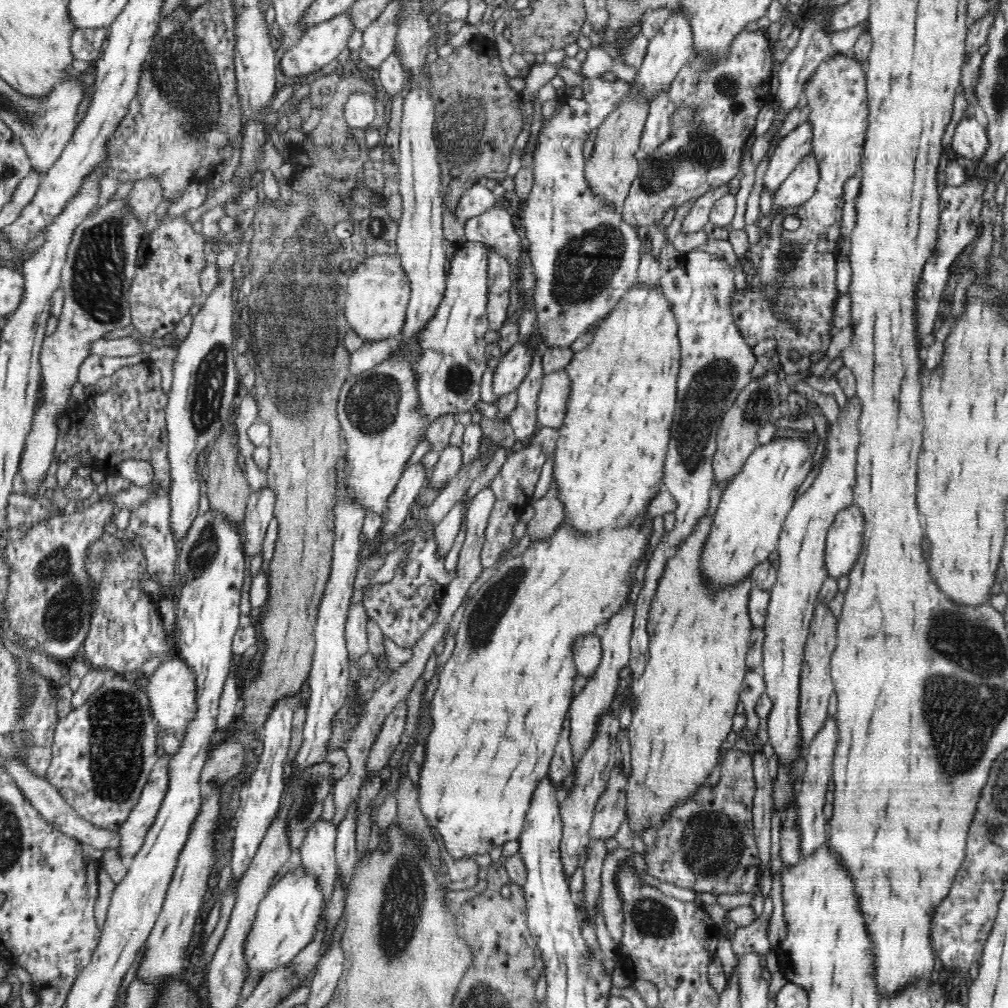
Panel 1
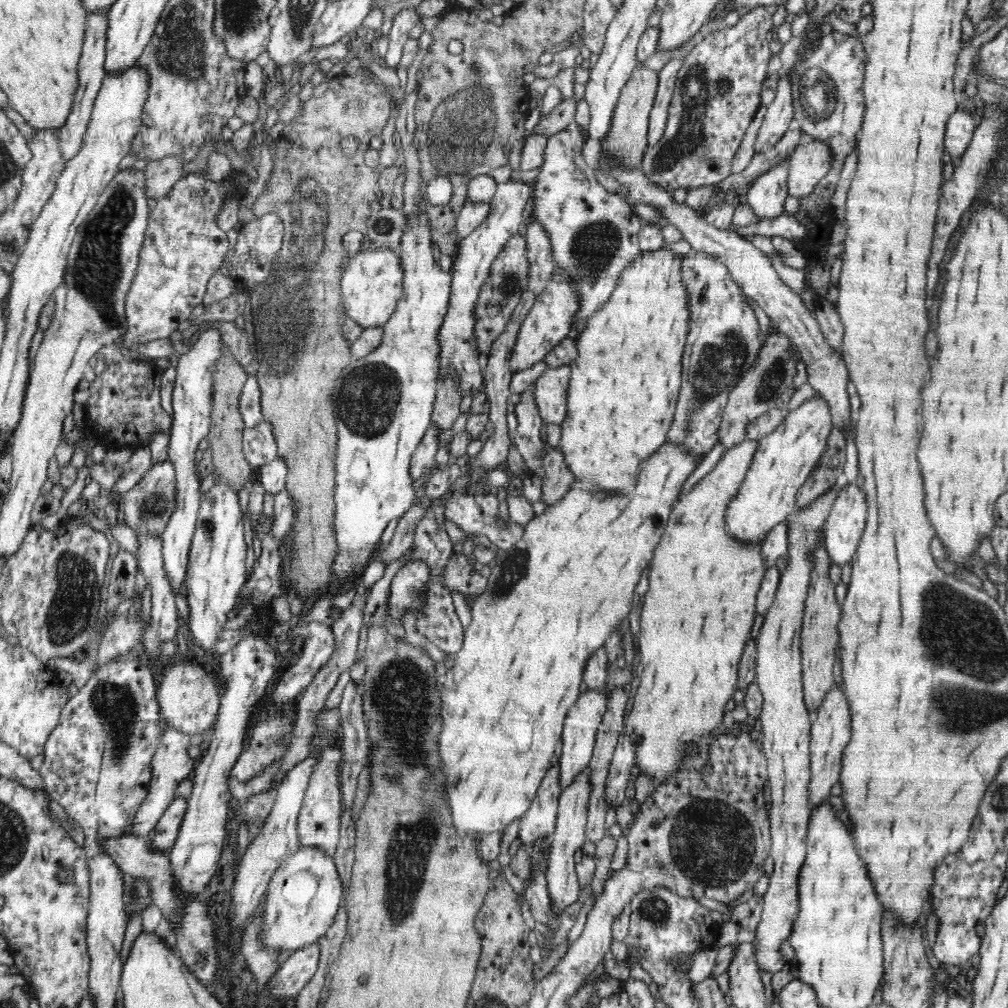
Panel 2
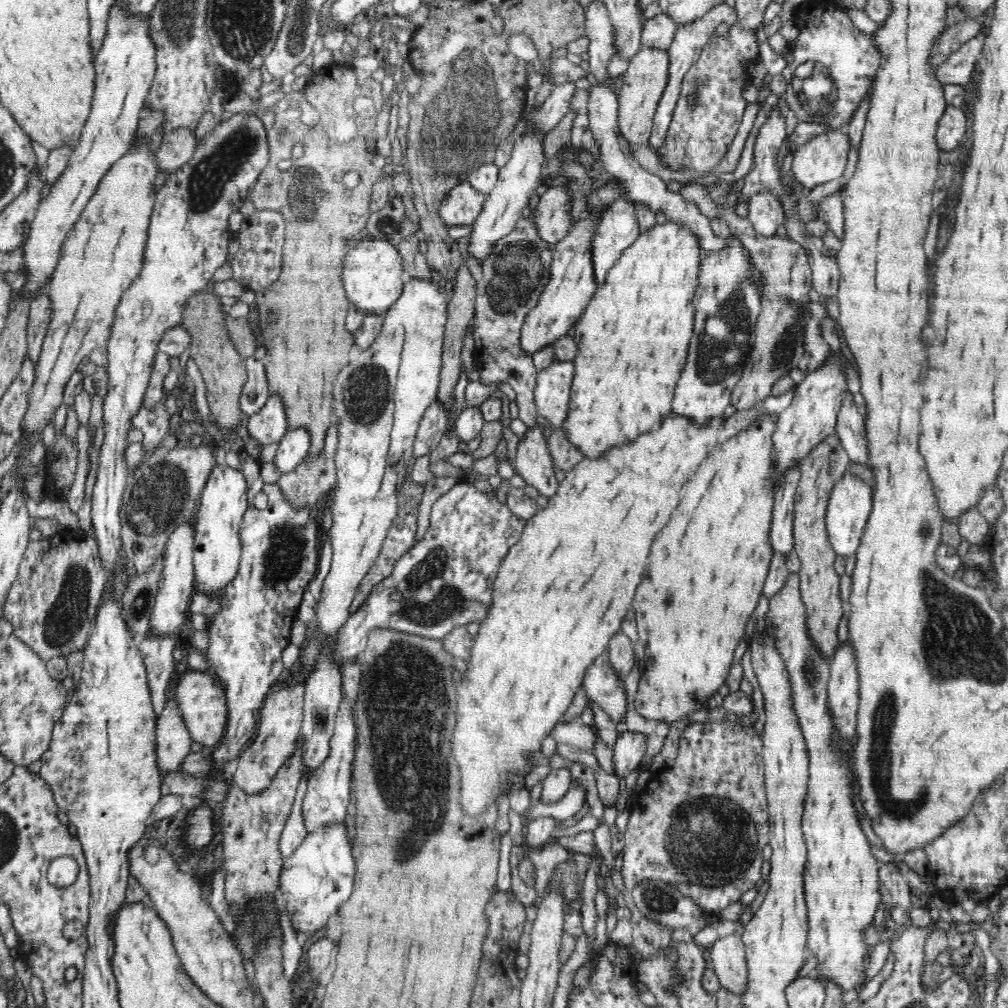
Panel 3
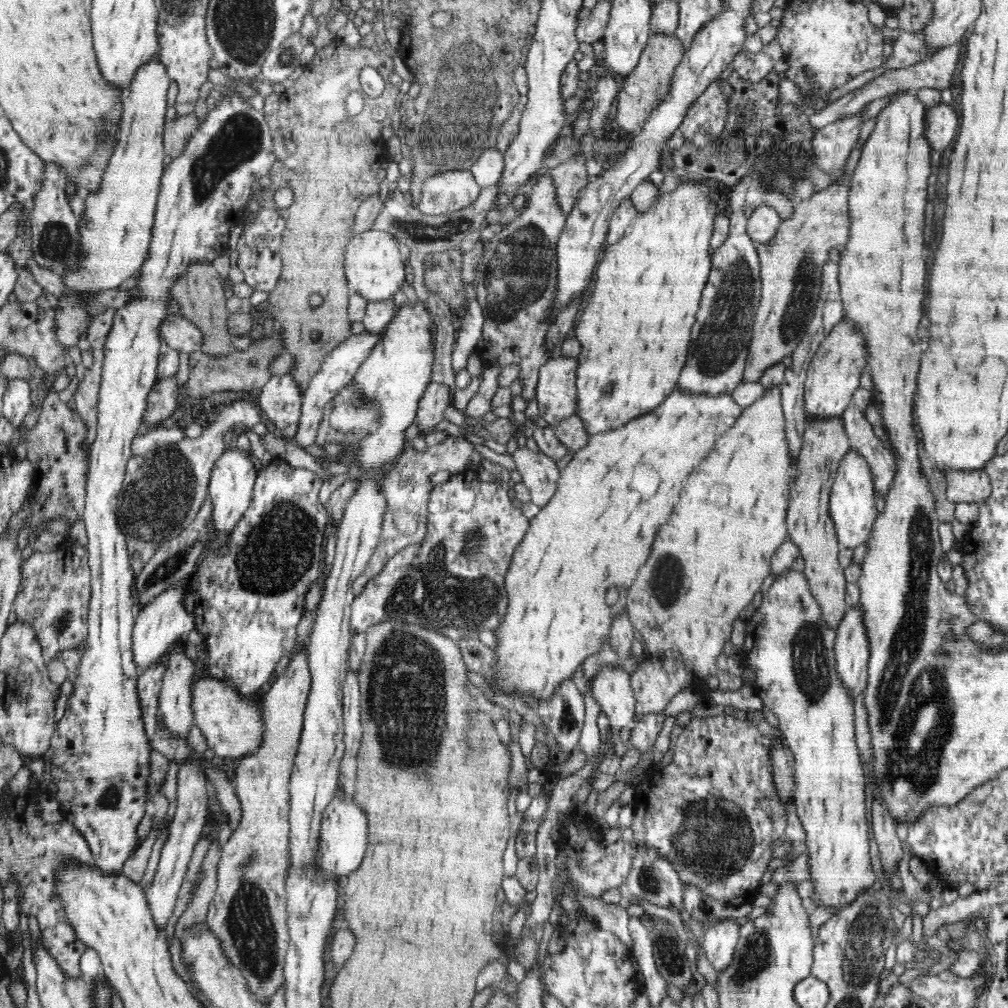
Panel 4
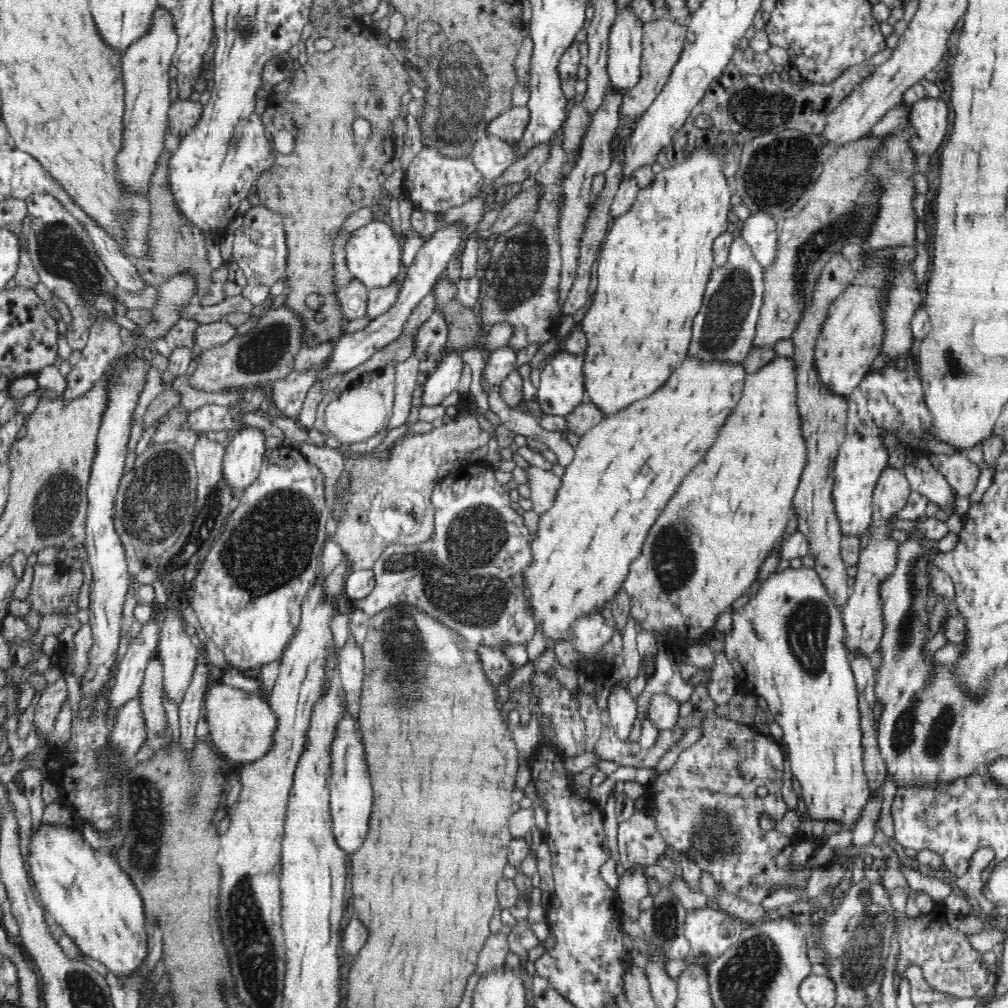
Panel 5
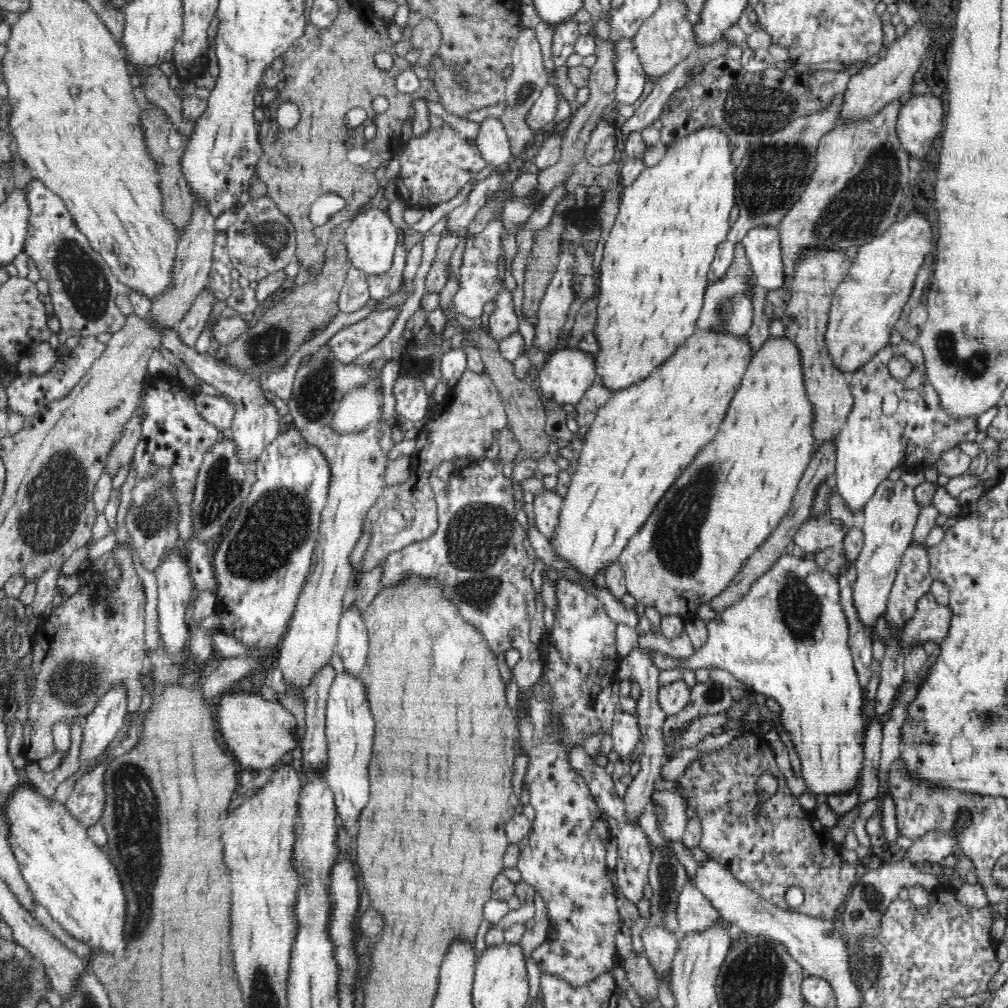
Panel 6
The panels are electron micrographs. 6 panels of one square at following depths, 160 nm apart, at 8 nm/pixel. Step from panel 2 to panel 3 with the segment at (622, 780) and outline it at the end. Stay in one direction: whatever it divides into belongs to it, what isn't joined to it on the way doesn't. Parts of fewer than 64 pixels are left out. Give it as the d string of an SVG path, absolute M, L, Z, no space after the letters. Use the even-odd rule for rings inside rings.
M627 731L618 735L613 748L614 775L626 778L643 761L646 752L646 736L640 732Z

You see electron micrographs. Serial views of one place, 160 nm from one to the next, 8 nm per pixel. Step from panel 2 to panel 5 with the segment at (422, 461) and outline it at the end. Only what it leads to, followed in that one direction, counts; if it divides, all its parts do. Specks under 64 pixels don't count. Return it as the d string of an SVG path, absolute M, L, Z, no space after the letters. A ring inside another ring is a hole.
M450 351L426 380L422 392L422 404L438 406L446 396L452 394L458 386L464 364L460 353Z

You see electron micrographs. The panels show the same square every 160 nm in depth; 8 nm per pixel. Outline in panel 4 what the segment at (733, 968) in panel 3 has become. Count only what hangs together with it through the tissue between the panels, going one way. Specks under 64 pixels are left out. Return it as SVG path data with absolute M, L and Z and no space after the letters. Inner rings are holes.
M718 919L703 928L704 954L719 973L723 973L734 960L740 930L741 921L737 919Z

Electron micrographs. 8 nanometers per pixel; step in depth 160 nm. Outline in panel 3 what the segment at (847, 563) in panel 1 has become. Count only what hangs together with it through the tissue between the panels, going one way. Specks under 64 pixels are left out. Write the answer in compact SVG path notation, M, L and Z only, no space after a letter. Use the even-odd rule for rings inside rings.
M848 470L831 491L825 522L829 542L837 555L856 554L873 508L873 488Z

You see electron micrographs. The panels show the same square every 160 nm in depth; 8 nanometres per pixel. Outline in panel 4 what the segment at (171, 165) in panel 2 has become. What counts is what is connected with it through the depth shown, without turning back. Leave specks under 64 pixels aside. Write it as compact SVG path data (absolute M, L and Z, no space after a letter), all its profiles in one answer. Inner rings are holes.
M194 113L177 116L171 122L165 122L163 133L164 152L176 158L186 146L188 139L198 129L198 118Z

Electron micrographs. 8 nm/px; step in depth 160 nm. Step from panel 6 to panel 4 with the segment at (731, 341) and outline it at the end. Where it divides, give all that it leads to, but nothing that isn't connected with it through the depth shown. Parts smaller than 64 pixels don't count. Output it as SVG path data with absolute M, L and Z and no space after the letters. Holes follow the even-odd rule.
M674 388L670 392L670 396L666 398L666 402L662 402L662 406L650 410L650 414L641 414L617 429L593 434L589 437L588 442L576 451L570 462L559 472L559 480L554 497L546 506L539 509L536 517L529 520L528 531L522 543L516 546L512 562L510 562L510 566L506 570L504 586L509 604L500 626L494 630L494 634L497 636L497 647L494 651L496 662L494 662L494 668L486 677L486 681L491 688L513 697L519 696L521 698L522 695L534 695L540 701L549 699L564 679L572 679L572 674L576 672L576 668L583 664L590 655L599 651L602 641L609 636L613 618L627 609L626 596L630 592L630 585L638 576L638 568L646 562L650 554L650 546L654 543L654 536L656 536L658 528L662 524L666 524L666 520L670 518L672 506L676 504L685 481L694 471L694 468L700 465L702 459L710 454L717 438L721 437L734 424L734 421L742 411L743 409L730 394L708 396L708 394L680 392L678 388ZM610 588L617 589L620 597L614 606L609 607L606 605L605 597Z

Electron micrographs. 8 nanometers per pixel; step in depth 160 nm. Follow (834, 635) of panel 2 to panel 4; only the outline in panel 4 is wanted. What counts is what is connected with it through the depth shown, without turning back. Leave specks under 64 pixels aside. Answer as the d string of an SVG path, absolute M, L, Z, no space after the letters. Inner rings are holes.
M841 416L812 419L803 430L802 448L797 464L797 477L791 487L787 509L788 538L800 549L804 559L804 575L822 610L826 623L835 629L845 617L846 579L838 562L839 546L834 522L830 517L829 497L842 458L848 454L849 444Z

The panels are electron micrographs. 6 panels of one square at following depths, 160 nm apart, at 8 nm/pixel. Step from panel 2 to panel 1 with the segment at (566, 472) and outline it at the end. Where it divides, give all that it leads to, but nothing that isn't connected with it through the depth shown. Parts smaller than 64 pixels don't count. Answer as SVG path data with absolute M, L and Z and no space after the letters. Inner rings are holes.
M550 482L550 488L546 496L540 500L533 501L535 514L534 518L526 524L527 533L531 542L542 542L548 540L556 528L564 521L564 504L559 498L559 489L556 482Z

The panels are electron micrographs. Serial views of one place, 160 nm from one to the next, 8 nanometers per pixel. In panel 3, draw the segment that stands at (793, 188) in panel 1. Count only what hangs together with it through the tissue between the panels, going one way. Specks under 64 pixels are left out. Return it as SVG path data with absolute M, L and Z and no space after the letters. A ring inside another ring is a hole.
M828 129L825 133L805 142L793 152L792 172L798 184L802 184L806 192L812 190L819 184L830 182L835 178L840 178L846 168L848 152L850 152L850 140L841 130Z

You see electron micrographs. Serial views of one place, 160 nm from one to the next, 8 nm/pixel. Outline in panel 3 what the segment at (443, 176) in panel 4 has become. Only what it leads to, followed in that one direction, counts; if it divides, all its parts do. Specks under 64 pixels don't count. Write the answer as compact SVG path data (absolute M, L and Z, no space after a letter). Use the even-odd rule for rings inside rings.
M462 181L445 194L438 205L439 217L446 225L469 225L483 209L487 195L478 192L470 181Z

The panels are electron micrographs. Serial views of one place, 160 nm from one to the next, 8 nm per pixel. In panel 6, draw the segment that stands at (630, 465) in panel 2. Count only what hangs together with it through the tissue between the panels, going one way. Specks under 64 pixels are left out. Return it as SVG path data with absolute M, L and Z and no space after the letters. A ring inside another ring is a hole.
M704 126L702 130L696 130L686 137L674 140L666 149L664 157L658 164L645 169L631 182L631 185L623 188L620 208L615 222L605 229L606 242L604 244L603 260L600 267L600 294L597 306L597 323L593 330L598 339L598 352L594 354L594 365L596 365L597 379L602 385L612 390L614 394L618 388L626 388L642 378L646 378L656 366L660 366L674 350L696 330L696 320L703 307L703 298L707 289L707 276L714 261L718 245L727 239L730 230L730 210L735 205L736 181L734 172L737 166L732 161L732 149L728 136L714 126Z

